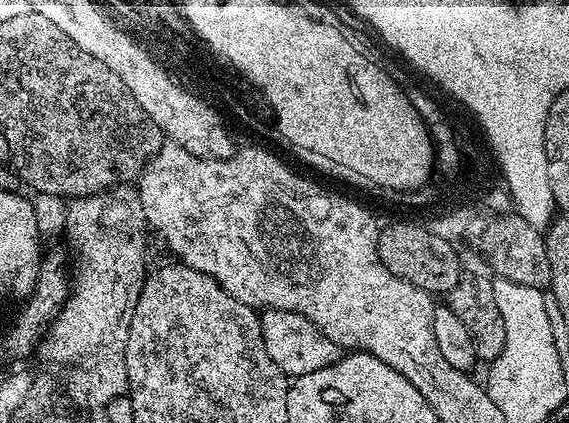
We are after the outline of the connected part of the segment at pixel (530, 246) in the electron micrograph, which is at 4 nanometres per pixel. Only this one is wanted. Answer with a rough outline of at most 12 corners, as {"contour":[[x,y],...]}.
{"contour":[[516,213],[491,219],[477,245],[495,275],[551,283],[544,234]]}

